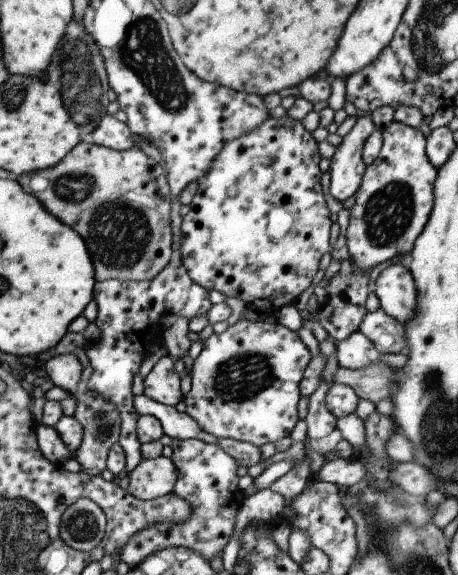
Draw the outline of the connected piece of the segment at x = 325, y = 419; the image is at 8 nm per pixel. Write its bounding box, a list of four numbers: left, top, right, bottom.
[302,381,336,438]

